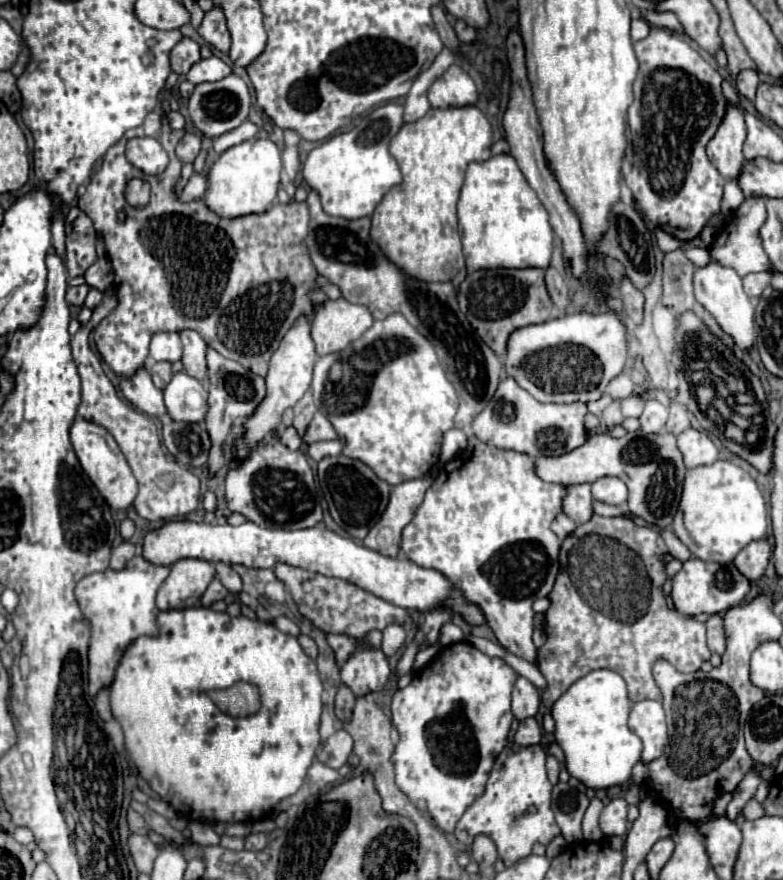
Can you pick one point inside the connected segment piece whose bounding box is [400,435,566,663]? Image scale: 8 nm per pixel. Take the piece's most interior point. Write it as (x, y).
(487, 505)

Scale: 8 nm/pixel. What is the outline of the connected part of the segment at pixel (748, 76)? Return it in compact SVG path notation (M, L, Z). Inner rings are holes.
M742 71L736 79L736 89L740 95L744 95L748 101L754 99L758 87L758 71Z

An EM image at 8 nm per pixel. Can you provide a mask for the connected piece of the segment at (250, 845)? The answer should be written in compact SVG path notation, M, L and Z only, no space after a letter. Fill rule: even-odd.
M252 833L246 837L246 849L248 851L262 851L268 843L268 837L264 833Z

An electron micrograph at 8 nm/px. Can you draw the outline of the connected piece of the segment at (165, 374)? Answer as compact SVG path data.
M160 361L160 363L154 363L150 367L150 375L152 375L152 381L158 389L164 389L170 379L172 379L172 365L168 361Z

